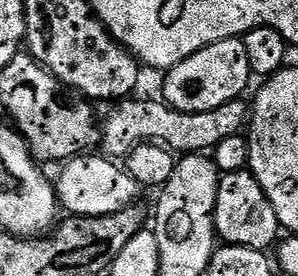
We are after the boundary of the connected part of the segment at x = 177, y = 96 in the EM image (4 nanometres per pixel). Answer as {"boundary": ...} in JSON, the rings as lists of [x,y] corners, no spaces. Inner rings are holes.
{"boundary":[[[241,38],[219,40],[175,64],[164,75],[164,101],[183,113],[207,113],[222,108],[229,101],[240,99],[249,86],[251,78],[247,48]]]}

